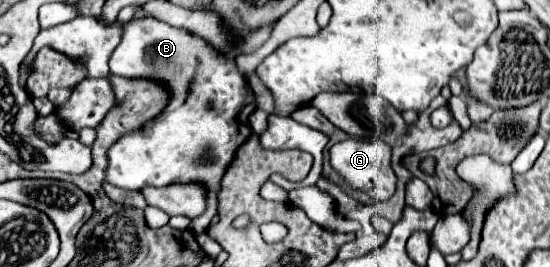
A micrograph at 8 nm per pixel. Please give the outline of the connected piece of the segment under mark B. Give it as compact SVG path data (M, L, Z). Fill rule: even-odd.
M155 18L133 20L125 24L121 44L113 52L113 58L109 60L109 68L113 76L137 76L137 78L157 80L169 90L169 104L163 108L161 114L145 122L141 130L125 134L117 144L111 146L107 182L127 190L141 190L145 186L167 186L173 182L203 180L209 186L209 194L211 194L209 210L205 210L205 216L195 218L189 226L189 230L193 230L193 234L199 236L201 232L207 230L211 218L217 214L217 190L221 186L221 178L227 166L231 164L237 148L251 136L249 116L255 112L257 102L247 78L239 72L235 58L221 54L201 36L185 28L169 26L167 22Z

